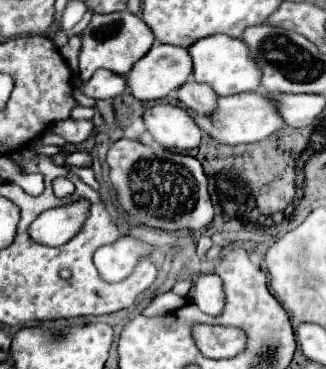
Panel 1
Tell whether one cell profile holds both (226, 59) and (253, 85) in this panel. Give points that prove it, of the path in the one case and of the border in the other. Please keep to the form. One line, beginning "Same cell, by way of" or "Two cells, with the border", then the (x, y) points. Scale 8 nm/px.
Same cell, by way of (232, 78)

